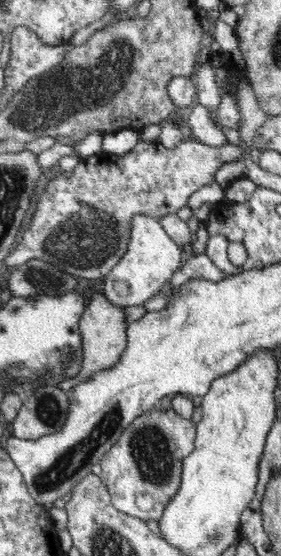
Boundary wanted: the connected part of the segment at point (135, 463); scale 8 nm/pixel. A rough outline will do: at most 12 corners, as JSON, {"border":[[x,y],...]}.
{"border":[[137,417],[101,463],[111,503],[163,519],[197,425]]}

